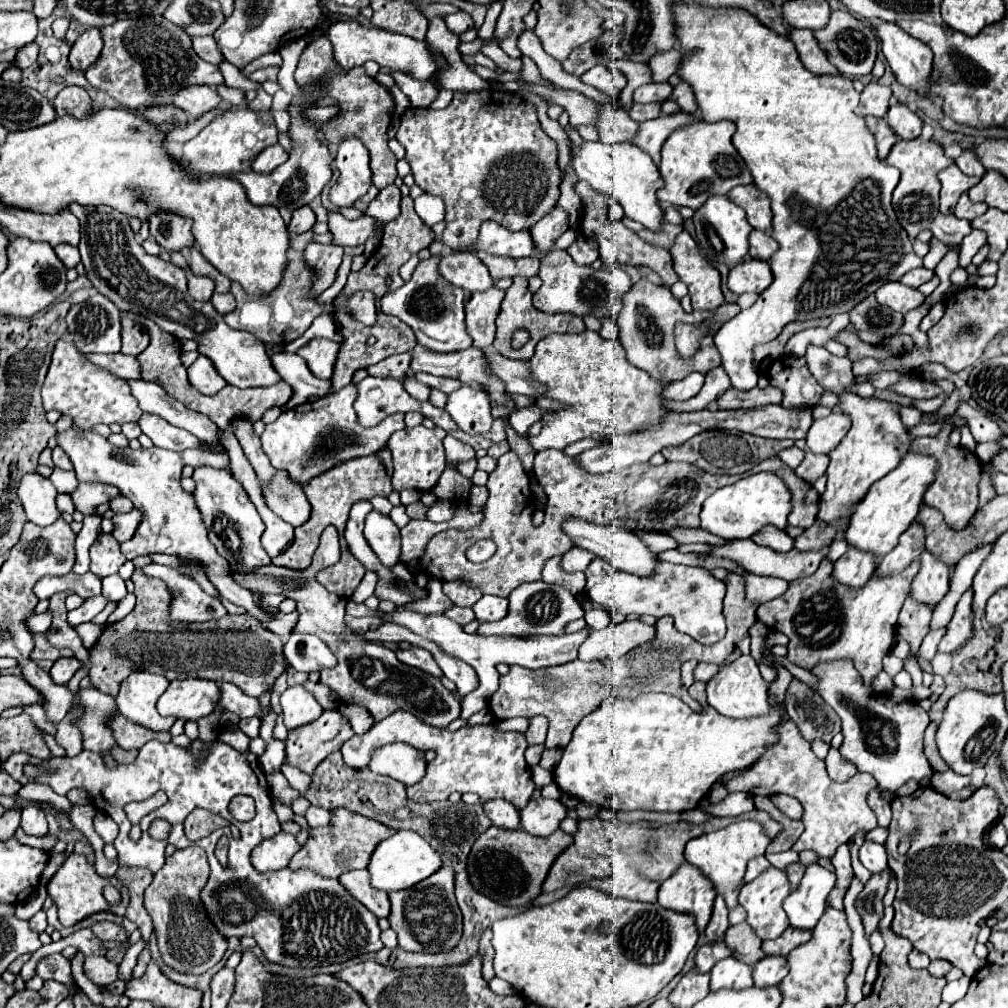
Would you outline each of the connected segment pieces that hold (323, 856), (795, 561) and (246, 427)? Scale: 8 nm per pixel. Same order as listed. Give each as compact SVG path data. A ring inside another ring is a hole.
M339 809L333 811L333 819L329 827L323 829L311 829L309 833L309 841L305 843L305 847L301 847L299 853L293 855L289 867L293 869L301 869L301 867L309 867L311 871L323 875L323 877L339 877L347 871L353 869L365 869L369 865L369 857L375 849L375 843L379 843L381 839L387 839L389 835L393 835L395 829L385 827L379 821L367 819L363 815L355 815L347 809Z
M733 539L733 541L725 541L723 545L715 545L711 547L709 555L715 557L723 557L723 559L731 559L737 565L741 565L745 571L751 571L755 575L767 575L767 577L779 577L785 581L793 581L799 577L807 577L811 573L815 573L815 569L819 567L819 561L823 559L823 555L827 555L829 549L823 551L787 551L787 553L779 553L779 551L771 551L769 547L761 547L751 539Z
M243 421L243 423L237 423L235 427L235 437L239 439L243 451L245 451L245 457L249 459L249 463L253 465L255 473L257 473L257 479L259 479L259 485L261 485L261 491L263 491L263 499L265 499L265 505L277 513L281 519L285 519L287 523L291 523L293 527L299 527L301 523L305 523L309 519L309 513L311 513L311 507L309 507L309 501L303 493L303 489L299 487L299 483L291 483L291 479L287 479L287 471L275 471L275 467L271 467L267 455L263 453L261 449L261 443L259 443L259 437L253 433L251 429L251 423Z

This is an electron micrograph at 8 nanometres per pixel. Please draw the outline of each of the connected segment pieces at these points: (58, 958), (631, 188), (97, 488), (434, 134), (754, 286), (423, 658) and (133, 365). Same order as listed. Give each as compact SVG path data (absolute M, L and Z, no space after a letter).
M49 955L49 957L43 957L37 965L37 975L41 979L57 979L61 983L69 985L71 994L76 987L76 984L71 974L71 962L67 957L63 955Z
M581 141L581 145L571 143L571 159L577 177L587 181L593 189L615 199L625 209L625 215L629 219L643 223L651 231L657 231L661 227L663 213L659 201L655 199L655 193L659 187L663 187L663 179L647 153L629 141L613 145L605 145L603 141Z
M79 483L79 487L71 493L75 509L79 509L83 515L89 515L97 505L109 503L115 497L119 497L117 487L95 485L95 483Z
M457 91L451 105L445 109L407 109L401 115L401 125L397 129L397 141L405 147L405 159L411 163L411 173L415 183L445 201L447 229L441 241L455 249L465 251L477 239L477 229L483 221L493 219L511 231L523 231L533 227L541 217L545 217L559 199L561 171L557 167L557 145L543 131L535 107L523 101L517 93L481 91L481 93L461 93Z
M747 259L729 271L727 287L737 295L741 295L741 293L759 295L771 285L771 281L773 281L773 273L771 273L767 261Z
M413 647L413 649L407 649L407 651L397 651L397 659L405 665L411 665L411 667L417 667L433 677L443 677L443 671L441 667L437 665L435 657L427 651L427 649L421 649L421 647Z
M95 353L95 355L85 355L91 363L103 367L105 371L111 371L117 377L123 379L139 379L139 363L135 357L131 355L123 355L123 353L113 353L113 355L105 355L105 353Z

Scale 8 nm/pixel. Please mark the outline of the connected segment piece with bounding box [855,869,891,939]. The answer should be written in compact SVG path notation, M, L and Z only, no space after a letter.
M889 869L881 871L879 875L871 875L871 879L865 883L863 891L855 899L855 909L863 919L867 939L875 929L878 929L879 921L883 917L883 895L887 893L889 879L891 879Z

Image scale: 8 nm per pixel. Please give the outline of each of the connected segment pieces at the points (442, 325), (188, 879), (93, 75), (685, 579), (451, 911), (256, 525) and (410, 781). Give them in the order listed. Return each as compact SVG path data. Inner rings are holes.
M431 255L429 259L419 261L417 269L413 271L411 279L397 291L389 295L389 299L381 301L381 311L399 317L403 323L407 323L417 337L417 343L435 349L441 353L451 351L463 351L473 345L473 339L465 331L465 313L463 313L463 299L465 291L459 287L453 287L439 275L439 261L443 255Z
M201 847L177 849L167 857L165 865L155 873L151 885L145 889L145 909L153 919L157 945L165 965L177 973L191 973L193 967L213 967L223 959L227 941L207 919L203 905L199 901L199 891L207 883L209 863ZM209 947L209 953L207 949Z
M163 15L115 21L113 25L101 29L101 37L105 47L101 57L85 71L85 77L95 89L105 91L131 111L153 105L169 105L173 95L189 85L223 85L219 67L199 59L191 47L191 37L181 27L167 23Z
M595 557L591 565L585 569L587 585L585 595L601 605L607 611L617 611L623 615L653 615L661 619L665 615L673 617L675 629L681 633L691 635L695 641L703 645L713 645L725 635L725 619L723 619L723 599L727 587L721 579L715 579L711 571L703 567L689 567L689 565L675 565L667 561L655 563L655 575L647 579L631 575L627 571L619 571L607 563L607 559Z
M443 865L435 875L427 877L423 883L409 887L407 891L395 891L389 895L391 929L399 937L399 947L415 953L439 953L451 951L461 939L461 911L453 895L453 869Z
M197 467L193 473L193 481L197 483L197 487L193 491L197 509L203 515L203 523L209 533L209 541L215 545L219 555L245 573L253 571L257 565L267 565L271 559L259 541L259 537L265 529L265 523L261 521L247 491L241 487L239 481L235 481L233 473L229 469Z
M402 742L389 743L381 747L369 761L371 771L397 779L405 783L405 787L419 783L425 775L425 767L425 753Z

